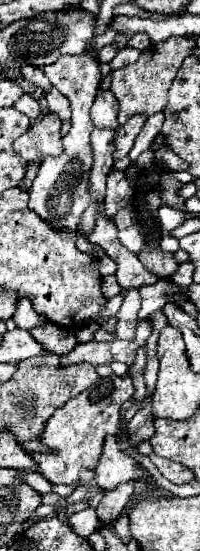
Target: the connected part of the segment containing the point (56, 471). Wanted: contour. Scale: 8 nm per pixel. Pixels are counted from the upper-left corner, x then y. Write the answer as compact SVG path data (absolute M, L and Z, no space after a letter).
M116 376L110 378L98 378L94 386L84 390L80 396L68 400L62 408L54 412L54 416L48 420L42 442L46 442L48 448L52 448L52 454L32 456L40 464L40 472L52 482L52 484L76 484L80 480L82 470L92 470L98 462L98 456L102 452L102 436L106 432L118 434L120 426L120 408L130 396L134 394L132 378Z

